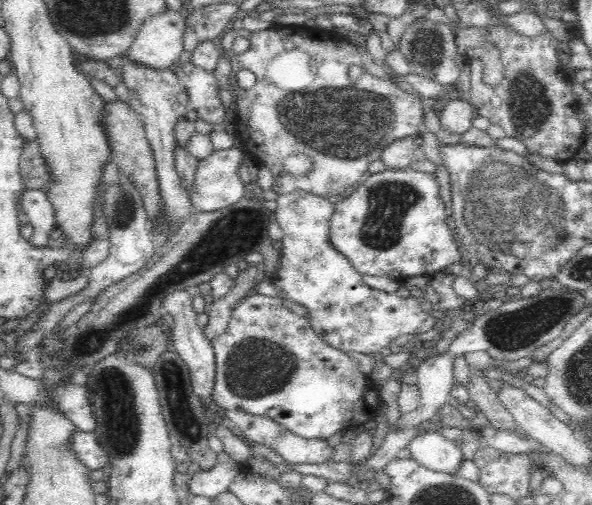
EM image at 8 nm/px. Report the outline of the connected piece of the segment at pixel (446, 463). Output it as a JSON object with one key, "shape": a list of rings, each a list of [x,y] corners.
{"shape":[[[430,431],[423,435],[416,434],[409,442],[408,447],[411,456],[422,466],[436,472],[448,473],[449,475],[458,474],[462,468],[462,462],[466,460],[460,448],[460,443],[450,441],[438,431]]]}

